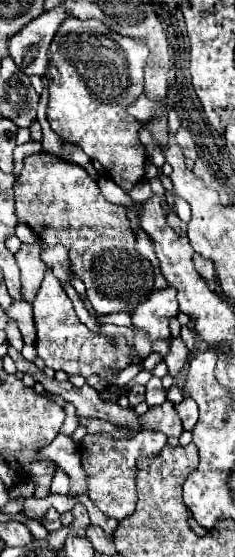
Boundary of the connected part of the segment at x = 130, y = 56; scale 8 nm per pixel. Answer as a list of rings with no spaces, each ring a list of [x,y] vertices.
[[[69,16],[59,26],[49,46],[49,68],[45,76],[51,80],[47,106],[47,118],[51,128],[61,138],[79,144],[87,156],[101,162],[105,174],[125,192],[129,192],[145,178],[147,148],[139,140],[139,132],[143,126],[139,126],[139,122],[135,122],[135,118],[127,114],[127,106],[135,102],[139,94],[143,94],[143,68],[147,56],[147,44],[143,44],[141,40],[113,34],[109,26],[103,26],[103,22],[99,20],[77,20],[73,16]]]

